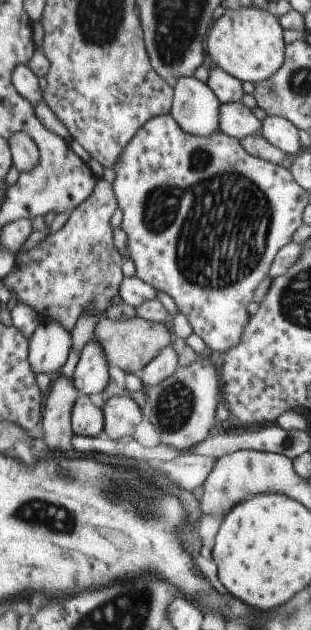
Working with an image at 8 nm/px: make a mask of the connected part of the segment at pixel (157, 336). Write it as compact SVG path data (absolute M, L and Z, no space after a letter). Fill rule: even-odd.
M137 315L126 320L103 317L96 327L95 340L103 344L111 367L119 367L124 372L135 374L150 364L171 343L172 334L167 324L155 323Z

